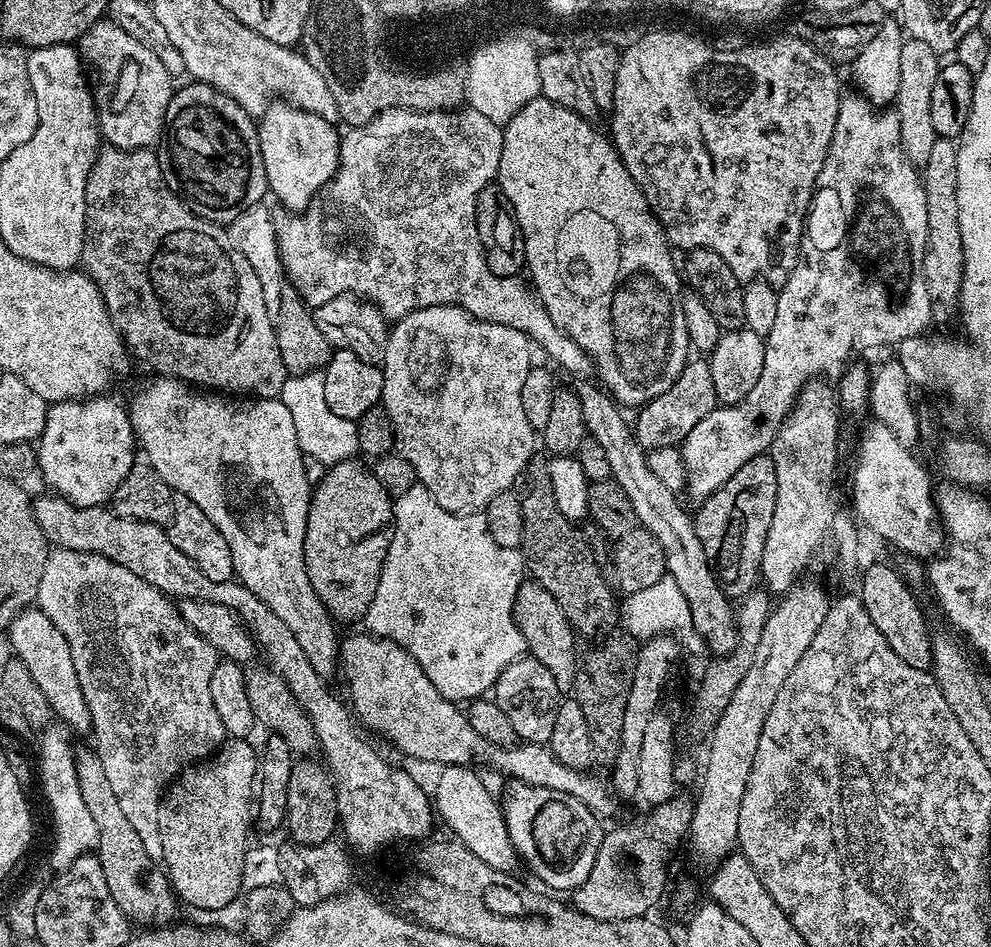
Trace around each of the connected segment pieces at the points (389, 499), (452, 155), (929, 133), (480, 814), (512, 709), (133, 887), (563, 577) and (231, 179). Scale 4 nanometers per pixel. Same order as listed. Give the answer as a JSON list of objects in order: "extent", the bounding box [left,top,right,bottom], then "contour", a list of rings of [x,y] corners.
[{"extent":[304,458,393,624],"contour":[[[360,458],[343,460],[331,465],[325,471],[328,473],[320,481],[315,481],[304,539],[306,574],[310,574],[310,586],[314,586],[314,594],[318,594],[333,621],[345,620],[348,624],[355,620],[356,623],[363,621],[370,602],[374,602],[392,526],[393,497],[375,476],[373,469],[363,462]]]},{"extent":[275,106,594,376],"contour":[[[469,106],[446,112],[415,112],[409,108],[391,108],[385,112],[379,112],[370,122],[357,128],[349,127],[347,131],[348,133],[346,131],[343,133],[340,141],[340,166],[332,175],[332,179],[320,189],[316,199],[299,214],[283,214],[284,216],[275,217],[276,237],[280,247],[280,257],[284,263],[284,275],[287,283],[296,289],[300,299],[309,308],[315,310],[340,296],[349,296],[373,304],[375,308],[380,309],[385,321],[395,322],[419,308],[452,304],[455,308],[465,308],[477,320],[485,320],[491,324],[505,324],[514,330],[525,332],[539,351],[541,348],[554,363],[561,364],[566,371],[573,372],[576,376],[584,376],[587,372],[593,371],[594,365],[588,353],[574,342],[574,338],[567,336],[556,325],[554,318],[550,318],[550,314],[546,314],[542,302],[536,299],[535,291],[525,281],[524,285],[520,276],[495,276],[490,270],[488,260],[484,257],[484,247],[478,238],[476,225],[476,203],[478,194],[482,194],[482,190],[488,184],[493,183],[500,174],[502,142],[504,141],[501,125],[490,121],[485,115]]]},{"extent":[894,39,941,170],"contour":[[[905,39],[900,55],[900,82],[894,101],[894,111],[898,118],[898,134],[902,138],[902,150],[917,170],[923,169],[938,138],[930,119],[930,94],[934,87],[934,78],[938,78],[941,67],[941,57],[933,48],[926,46],[926,42]]]},{"extent":[435,764,518,873],"contour":[[[446,764],[437,771],[440,773],[436,776],[435,811],[439,819],[441,816],[452,827],[451,835],[471,852],[478,854],[482,862],[511,873],[515,864],[518,864],[518,857],[506,830],[504,813],[497,797],[492,796],[483,785],[481,773],[474,769],[466,764]]]},{"extent":[494,654,562,745],"contour":[[[525,654],[506,666],[496,680],[494,699],[516,732],[517,741],[547,745],[550,734],[554,734],[554,717],[558,715],[562,693],[554,682],[554,676],[546,670],[546,666],[542,666],[542,662]]]},{"extent":[74,747,178,926],"contour":[[[77,747],[74,755],[82,800],[86,802],[86,810],[90,810],[90,818],[94,818],[94,826],[98,826],[94,854],[100,859],[102,874],[106,874],[106,886],[110,886],[110,894],[114,902],[118,902],[118,910],[122,910],[129,921],[136,923],[137,920],[140,926],[171,925],[177,919],[178,897],[172,891],[167,871],[152,862],[150,855],[146,854],[146,846],[142,846],[142,838],[138,838],[126,814],[122,814],[118,797],[106,779],[106,770],[102,770],[100,755],[91,747]]]},{"extent":[520,454,618,637],"contour":[[[540,454],[533,455],[528,461],[526,480],[527,476],[528,489],[520,496],[524,535],[522,555],[527,575],[546,590],[550,590],[562,614],[566,614],[573,632],[581,637],[607,637],[618,624],[618,600],[612,597],[613,585],[604,581],[587,538],[576,529],[579,527],[568,520],[562,510],[558,510],[554,486],[550,482],[548,460],[540,457]]]},{"extent":[163,82,268,226],"contour":[[[188,82],[185,88],[177,87],[172,94],[172,101],[168,107],[171,113],[170,119],[166,124],[166,140],[168,136],[168,160],[163,161],[164,177],[168,186],[172,188],[176,195],[183,200],[184,205],[194,214],[198,214],[203,220],[212,220],[221,226],[231,224],[234,218],[238,218],[238,214],[242,214],[248,208],[253,208],[255,204],[261,203],[265,199],[268,192],[268,179],[266,178],[266,170],[262,166],[262,150],[260,149],[260,134],[258,124],[253,117],[246,114],[246,110],[242,110],[242,106],[238,106],[238,102],[234,102],[234,98],[230,98],[226,94],[222,94],[216,88],[212,88],[208,84],[199,82]]]}]

